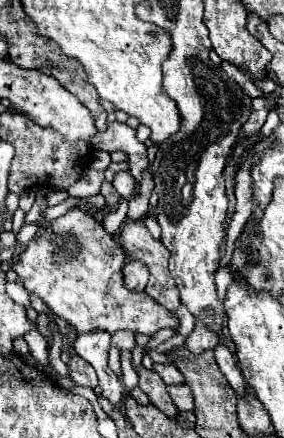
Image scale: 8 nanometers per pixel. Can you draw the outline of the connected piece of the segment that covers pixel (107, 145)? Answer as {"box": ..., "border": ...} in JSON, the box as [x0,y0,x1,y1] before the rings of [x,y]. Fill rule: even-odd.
{"box":[97,122,149,182],"border":[[[111,122],[109,128],[97,136],[99,142],[99,150],[121,150],[129,156],[129,164],[131,164],[131,176],[141,182],[143,172],[149,172],[149,160],[145,154],[145,144],[139,142],[135,138],[135,130],[129,128],[127,124],[121,122]]]}

